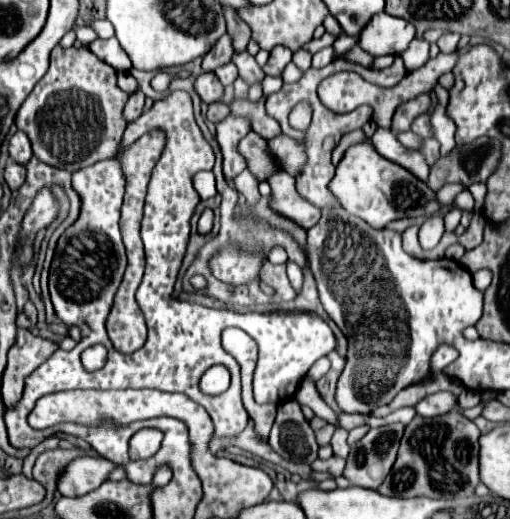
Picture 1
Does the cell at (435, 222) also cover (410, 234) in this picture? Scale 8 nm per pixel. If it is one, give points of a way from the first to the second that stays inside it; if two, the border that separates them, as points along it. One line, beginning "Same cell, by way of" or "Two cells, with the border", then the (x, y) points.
Two cells, with the border (419, 223), (420, 228), (418, 231), (418, 241), (426, 251), (432, 251)

